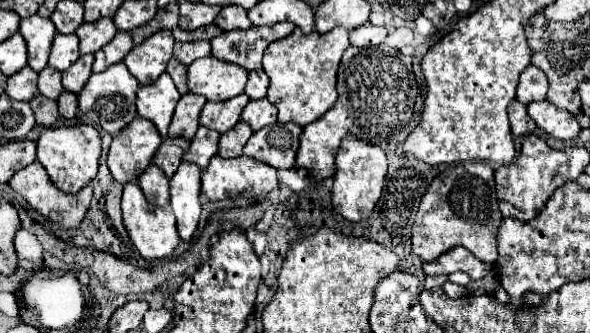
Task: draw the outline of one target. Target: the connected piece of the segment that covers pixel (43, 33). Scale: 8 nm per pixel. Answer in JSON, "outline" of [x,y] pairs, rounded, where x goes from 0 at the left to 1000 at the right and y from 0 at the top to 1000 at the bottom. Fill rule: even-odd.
{"outline":[[[51,48],[34,66],[34,102],[47,132],[47,198],[61,216],[71,216],[81,198],[85,144],[95,108],[95,84],[85,54]]]}

